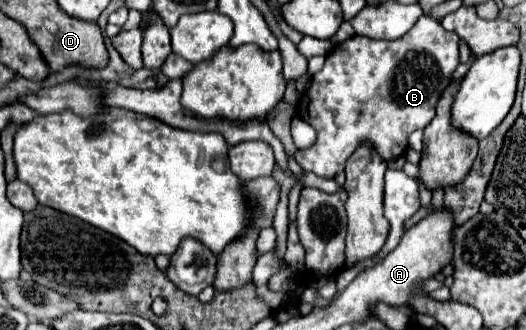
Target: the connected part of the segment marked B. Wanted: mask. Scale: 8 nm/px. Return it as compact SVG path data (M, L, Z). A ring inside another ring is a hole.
M422 16L414 28L398 40L370 40L364 36L352 36L340 42L328 56L324 68L312 76L310 88L304 92L296 106L300 118L304 118L316 130L316 142L294 154L296 162L304 172L314 172L322 178L334 178L344 172L346 160L352 152L368 142L388 162L402 156L408 148L408 136L414 130L424 130L434 118L434 108L448 86L458 66L458 36L446 32L440 22Z

